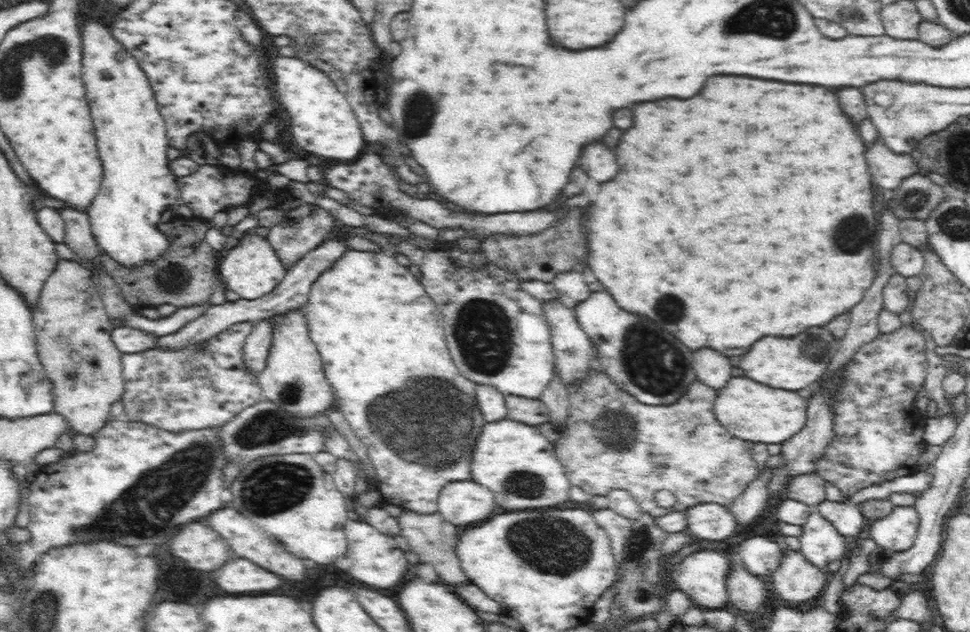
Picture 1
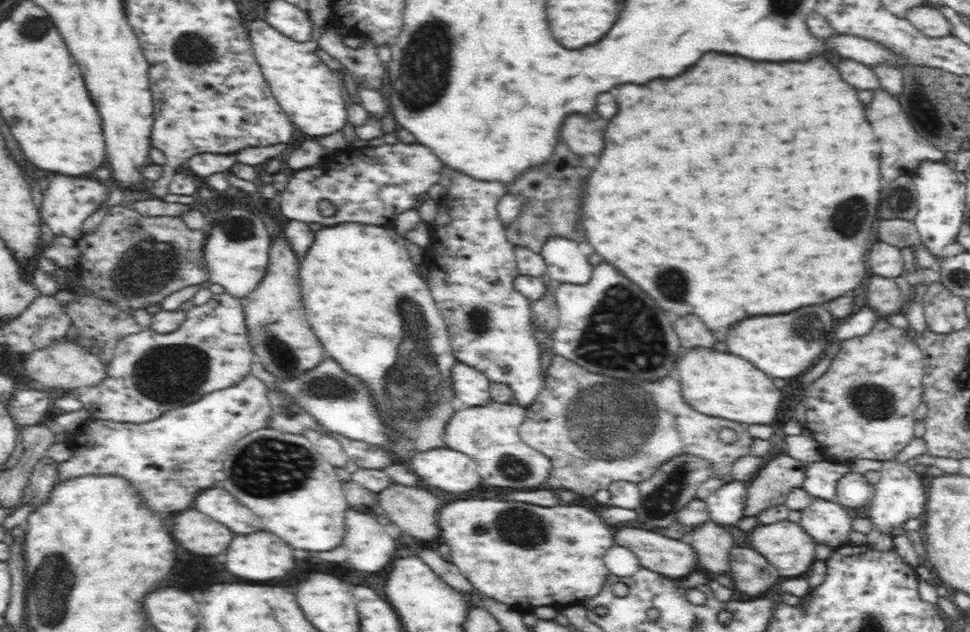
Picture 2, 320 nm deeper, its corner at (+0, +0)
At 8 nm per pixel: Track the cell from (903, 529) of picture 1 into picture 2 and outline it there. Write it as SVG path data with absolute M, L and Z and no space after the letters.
M889 461L886 466L880 470L880 478L873 485L874 496L868 506L868 516L871 518L874 528L883 533L889 533L891 528L900 526L910 518L916 518L924 513L924 504L926 504L926 490L922 484L922 477L916 475L906 464L900 464L896 461Z

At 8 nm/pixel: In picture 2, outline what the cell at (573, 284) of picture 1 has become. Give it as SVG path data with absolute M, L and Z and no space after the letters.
M548 236L540 253L547 264L545 276L555 284L586 284L593 274L593 265L582 254L580 242L568 236Z

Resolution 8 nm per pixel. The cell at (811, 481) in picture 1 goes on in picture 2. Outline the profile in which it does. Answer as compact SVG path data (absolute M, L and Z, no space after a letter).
M787 454L757 466L746 480L744 516L756 516L770 506L784 503L792 488L803 486L803 471L804 464Z

